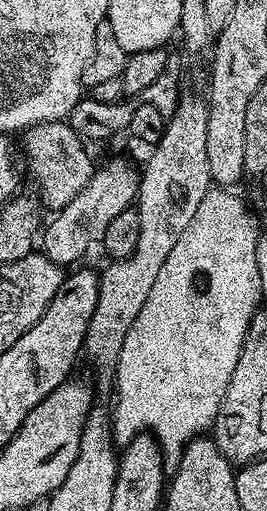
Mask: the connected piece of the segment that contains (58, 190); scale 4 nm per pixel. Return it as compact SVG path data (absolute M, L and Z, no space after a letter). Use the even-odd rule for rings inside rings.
M50 120L44 124L34 124L26 129L23 136L23 156L27 159L27 172L33 183L39 187L42 207L58 210L69 206L85 186L93 178L97 167L96 161L91 161L89 153L83 149L84 137L77 135L70 123L61 120Z

